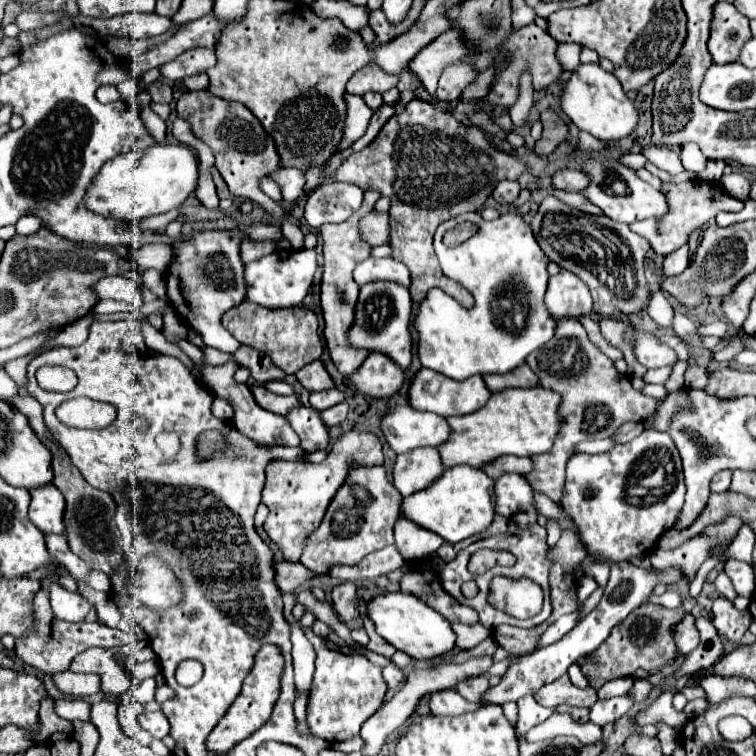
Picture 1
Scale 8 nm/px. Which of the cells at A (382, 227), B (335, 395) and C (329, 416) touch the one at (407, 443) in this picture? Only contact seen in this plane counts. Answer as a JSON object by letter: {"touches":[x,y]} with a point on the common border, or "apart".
{"A":"apart","B":"apart","C":"apart"}

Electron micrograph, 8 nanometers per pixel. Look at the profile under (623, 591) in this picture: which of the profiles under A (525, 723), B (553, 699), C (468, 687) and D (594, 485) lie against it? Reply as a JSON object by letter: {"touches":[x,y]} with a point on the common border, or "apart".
{"A":{"touches":[523,696]},"B":{"touches":[551,681]},"C":{"touches":[482,694]},"D":{"touches":[615,561]}}

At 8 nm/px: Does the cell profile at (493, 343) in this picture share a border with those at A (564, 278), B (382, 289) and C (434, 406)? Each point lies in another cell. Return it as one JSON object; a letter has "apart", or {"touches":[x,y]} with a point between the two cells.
{"A":{"touches":[544,302]},"B":{"touches":[413,333]},"C":{"touches":[448,376]}}

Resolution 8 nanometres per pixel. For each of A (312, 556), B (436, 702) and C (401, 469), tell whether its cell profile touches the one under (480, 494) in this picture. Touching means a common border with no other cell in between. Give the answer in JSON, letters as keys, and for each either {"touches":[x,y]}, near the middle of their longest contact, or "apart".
{"A":{"touches":[398,506]},"B":"apart","C":{"touches":[425,487]}}

